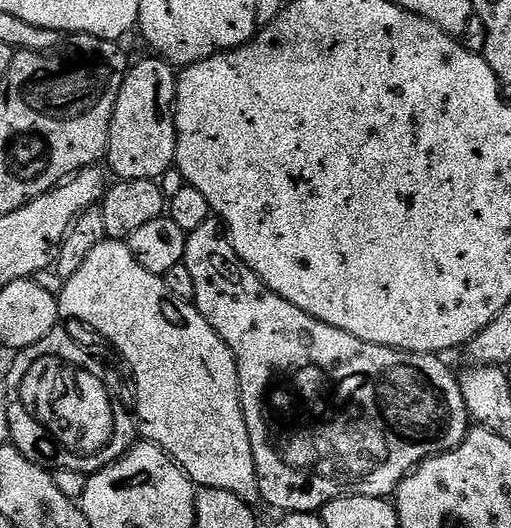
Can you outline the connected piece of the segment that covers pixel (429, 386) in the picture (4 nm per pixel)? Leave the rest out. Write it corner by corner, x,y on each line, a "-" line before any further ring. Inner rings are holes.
212,218
197,226
197,230
187,233
187,245
183,255
183,263
187,265
189,274
193,274
195,287
195,308
213,326
213,330
229,346
235,359
237,374
239,375
239,397
243,407
245,426
249,430
249,442
253,446
253,462
259,483
259,494
262,503
271,508
279,508
285,512
319,512
329,502
342,496
382,496
390,497
398,488
400,482
418,468
424,460
431,456
439,456
442,452
453,450
467,437
469,431
469,417
465,398
459,389
456,373
451,373
442,364
440,357
426,352
403,352
399,348
386,348
365,342
361,338
353,338
353,334
345,334
345,330
337,330
337,326
329,326
293,306
293,302
285,302
249,266
243,264
243,259
236,254
231,241
220,221

